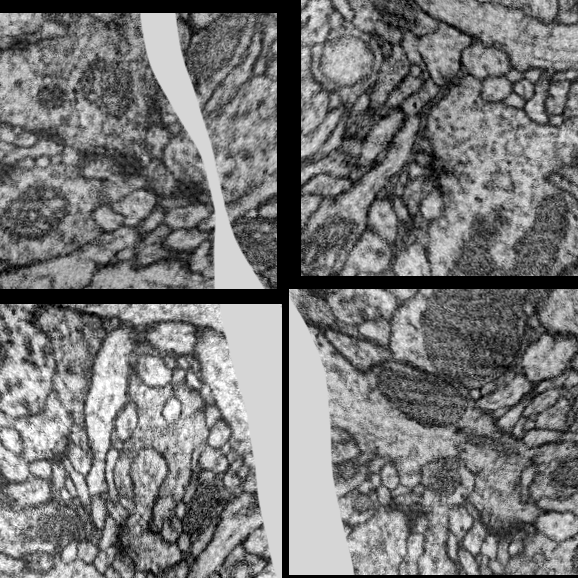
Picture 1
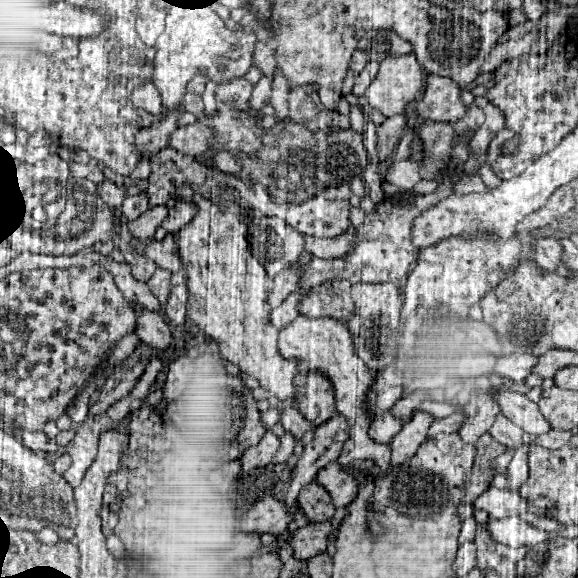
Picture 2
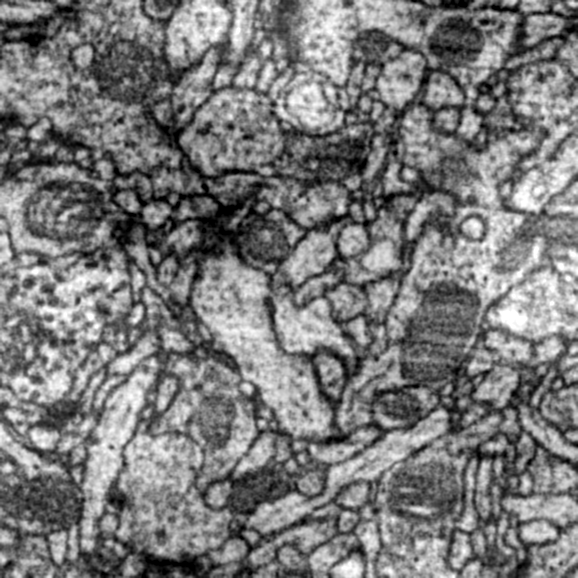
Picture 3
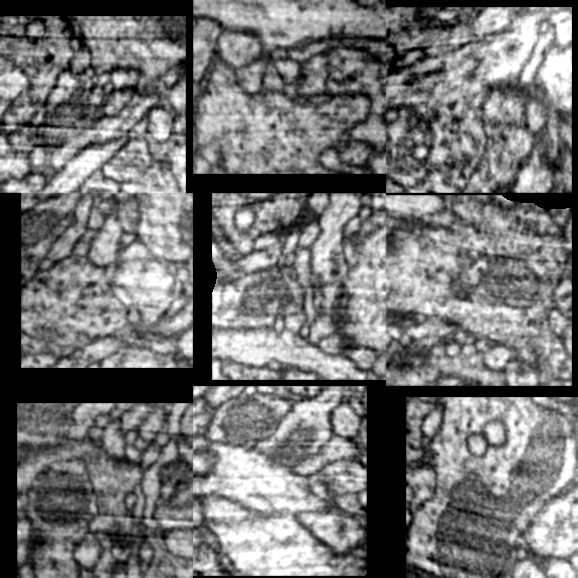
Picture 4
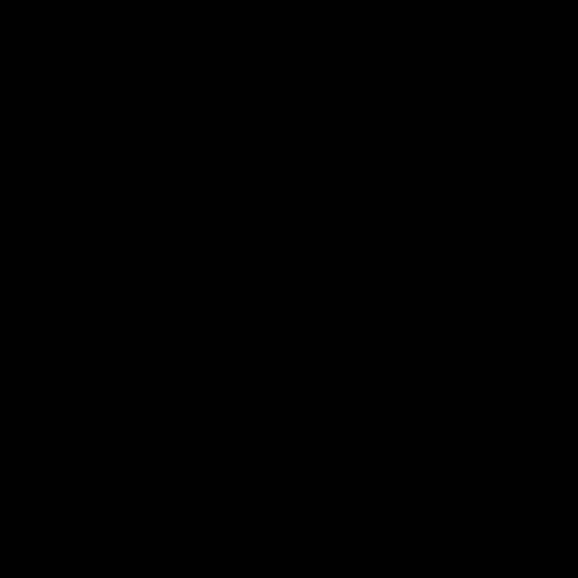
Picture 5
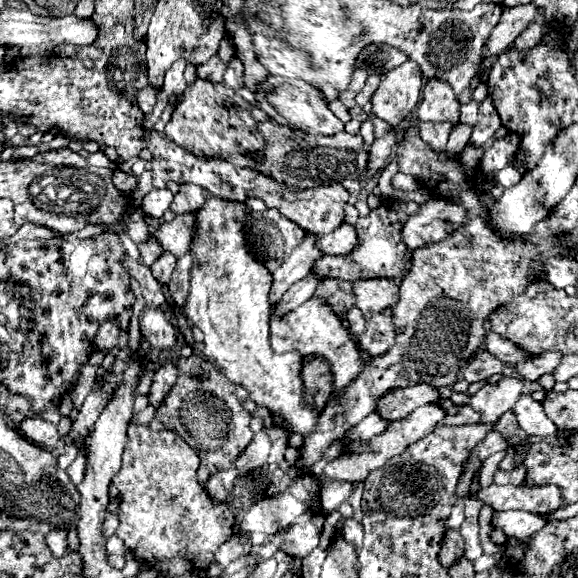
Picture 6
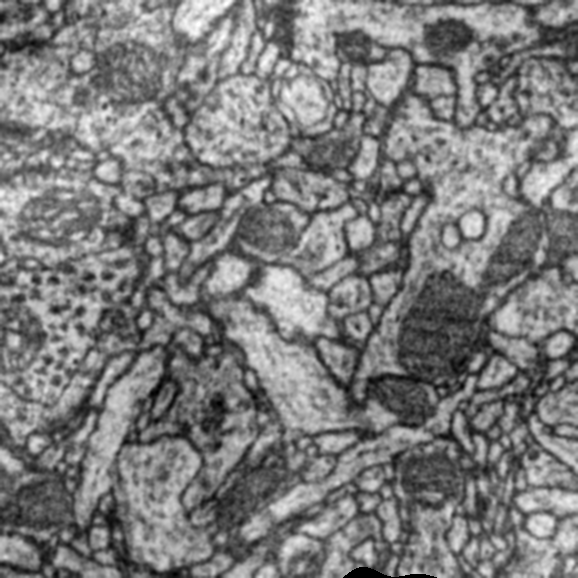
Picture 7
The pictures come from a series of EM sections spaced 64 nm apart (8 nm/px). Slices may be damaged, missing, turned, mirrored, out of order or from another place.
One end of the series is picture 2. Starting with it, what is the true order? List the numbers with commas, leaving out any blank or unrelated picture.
2, 6, 3, 7, 4, 1

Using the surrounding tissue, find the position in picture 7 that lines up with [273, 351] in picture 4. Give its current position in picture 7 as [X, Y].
[48, 560]

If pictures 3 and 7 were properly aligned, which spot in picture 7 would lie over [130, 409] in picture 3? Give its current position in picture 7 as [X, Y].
[127, 411]

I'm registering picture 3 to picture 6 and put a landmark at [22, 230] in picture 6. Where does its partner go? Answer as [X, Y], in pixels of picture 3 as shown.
[19, 258]

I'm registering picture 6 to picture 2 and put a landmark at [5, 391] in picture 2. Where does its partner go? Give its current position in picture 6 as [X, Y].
[4, 378]

